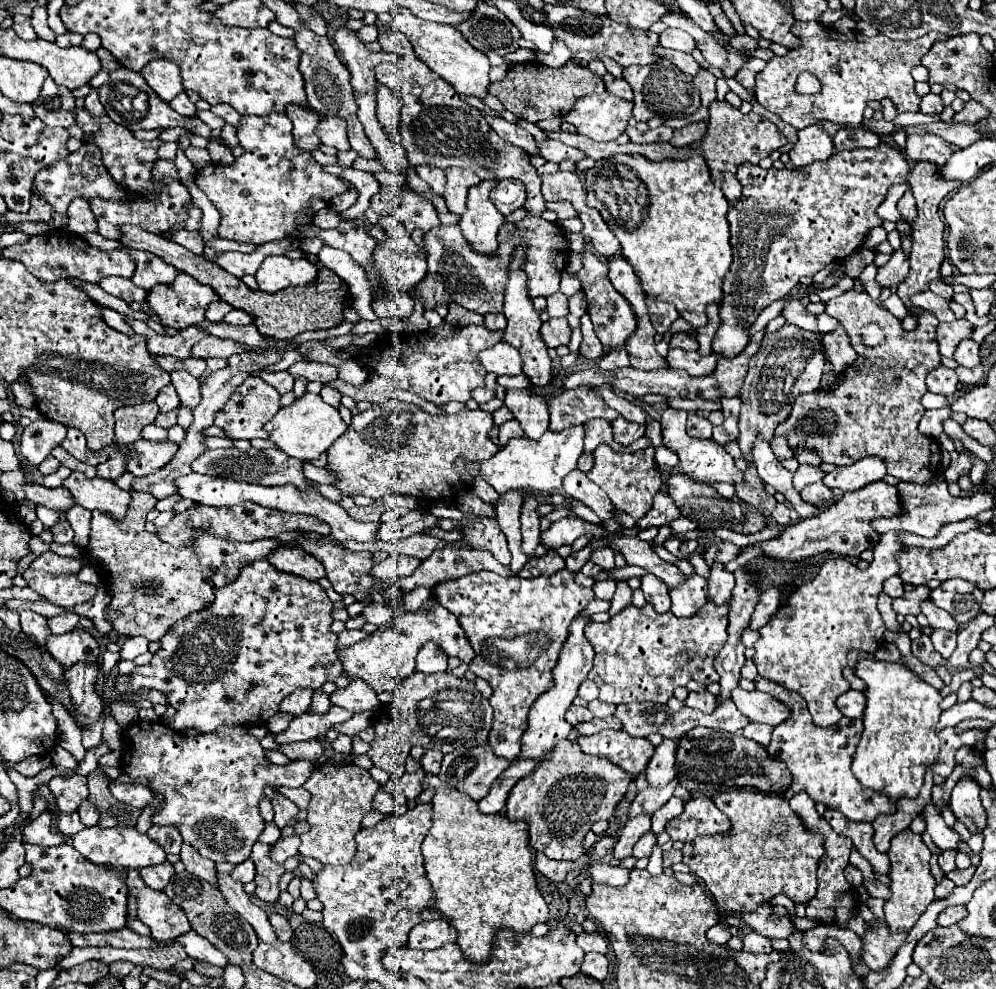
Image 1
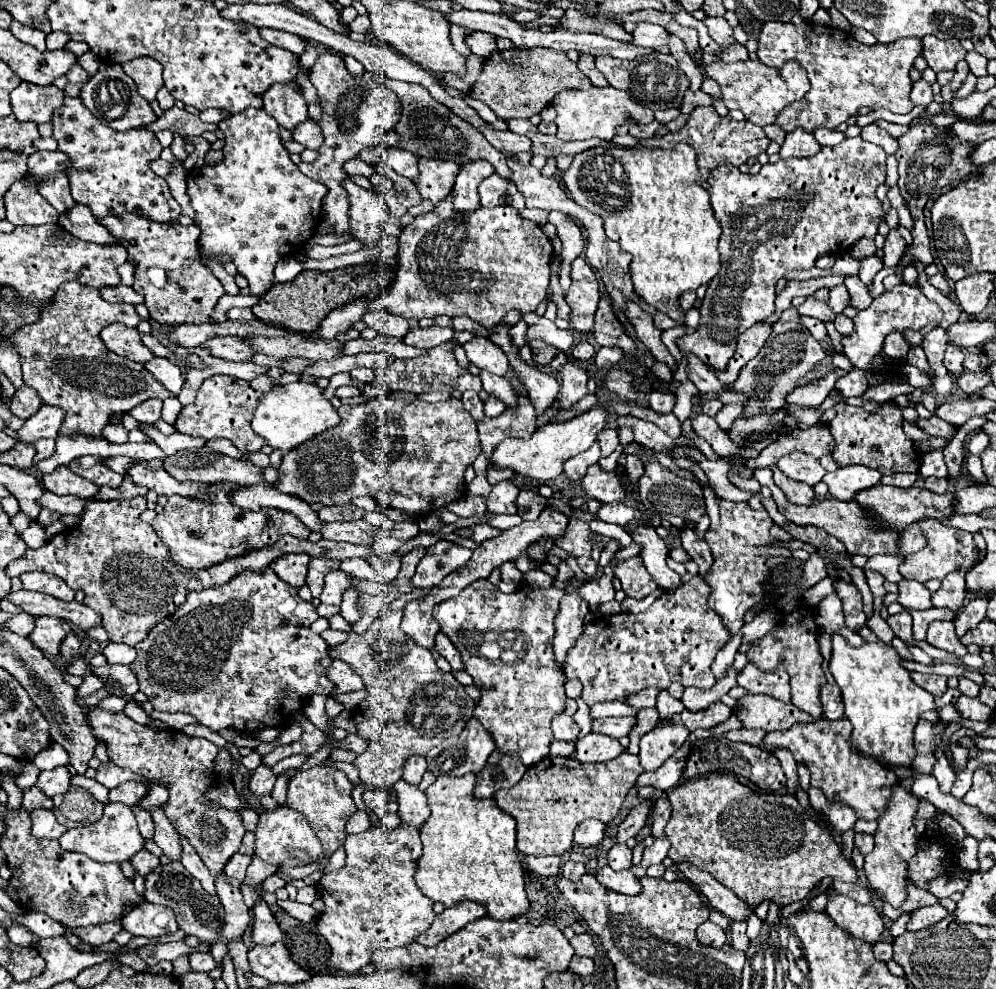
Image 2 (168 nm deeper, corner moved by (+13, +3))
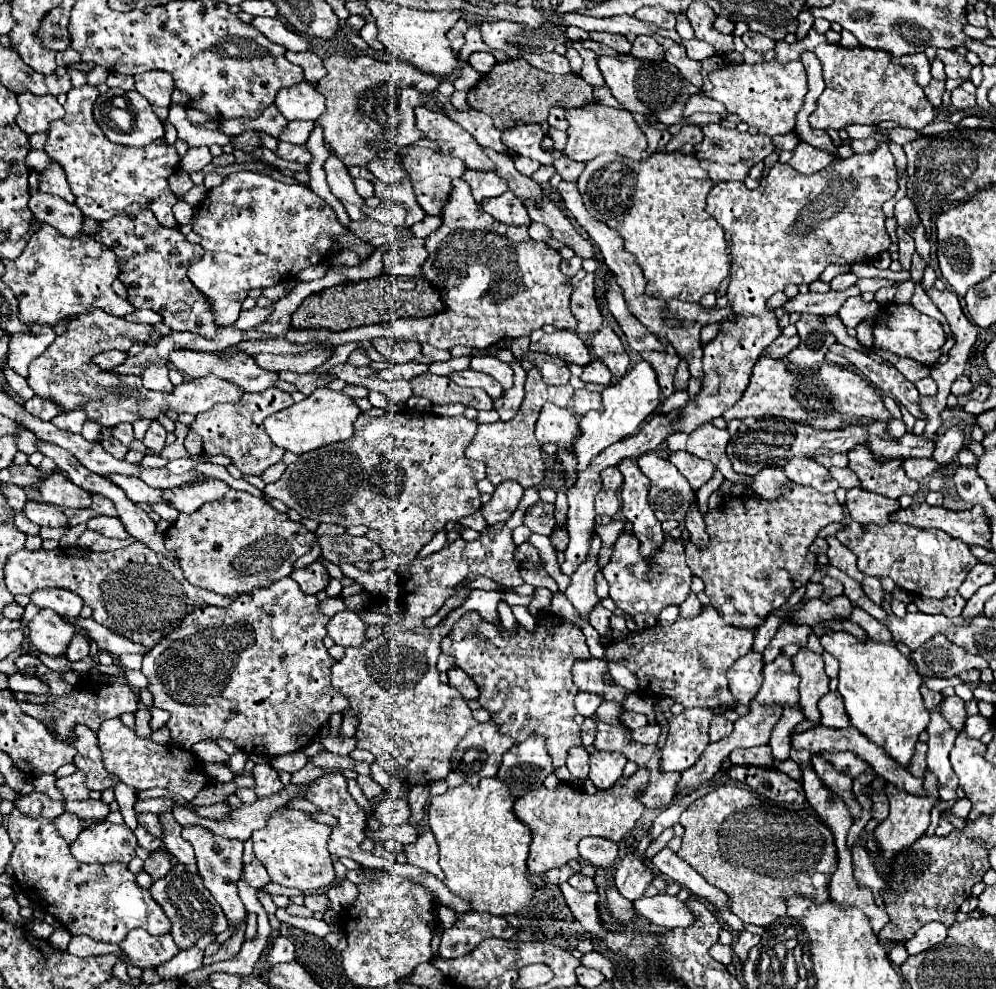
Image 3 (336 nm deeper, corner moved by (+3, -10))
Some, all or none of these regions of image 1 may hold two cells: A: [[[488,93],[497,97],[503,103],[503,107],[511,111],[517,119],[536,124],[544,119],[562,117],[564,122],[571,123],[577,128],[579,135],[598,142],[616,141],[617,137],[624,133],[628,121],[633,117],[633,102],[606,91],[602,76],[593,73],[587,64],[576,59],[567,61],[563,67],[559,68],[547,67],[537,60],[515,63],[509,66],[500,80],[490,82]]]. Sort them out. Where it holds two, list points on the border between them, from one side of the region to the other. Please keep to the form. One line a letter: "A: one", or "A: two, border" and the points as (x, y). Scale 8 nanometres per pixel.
A: two, border (605, 90), (600, 93), (590, 92), (581, 95), (563, 117)

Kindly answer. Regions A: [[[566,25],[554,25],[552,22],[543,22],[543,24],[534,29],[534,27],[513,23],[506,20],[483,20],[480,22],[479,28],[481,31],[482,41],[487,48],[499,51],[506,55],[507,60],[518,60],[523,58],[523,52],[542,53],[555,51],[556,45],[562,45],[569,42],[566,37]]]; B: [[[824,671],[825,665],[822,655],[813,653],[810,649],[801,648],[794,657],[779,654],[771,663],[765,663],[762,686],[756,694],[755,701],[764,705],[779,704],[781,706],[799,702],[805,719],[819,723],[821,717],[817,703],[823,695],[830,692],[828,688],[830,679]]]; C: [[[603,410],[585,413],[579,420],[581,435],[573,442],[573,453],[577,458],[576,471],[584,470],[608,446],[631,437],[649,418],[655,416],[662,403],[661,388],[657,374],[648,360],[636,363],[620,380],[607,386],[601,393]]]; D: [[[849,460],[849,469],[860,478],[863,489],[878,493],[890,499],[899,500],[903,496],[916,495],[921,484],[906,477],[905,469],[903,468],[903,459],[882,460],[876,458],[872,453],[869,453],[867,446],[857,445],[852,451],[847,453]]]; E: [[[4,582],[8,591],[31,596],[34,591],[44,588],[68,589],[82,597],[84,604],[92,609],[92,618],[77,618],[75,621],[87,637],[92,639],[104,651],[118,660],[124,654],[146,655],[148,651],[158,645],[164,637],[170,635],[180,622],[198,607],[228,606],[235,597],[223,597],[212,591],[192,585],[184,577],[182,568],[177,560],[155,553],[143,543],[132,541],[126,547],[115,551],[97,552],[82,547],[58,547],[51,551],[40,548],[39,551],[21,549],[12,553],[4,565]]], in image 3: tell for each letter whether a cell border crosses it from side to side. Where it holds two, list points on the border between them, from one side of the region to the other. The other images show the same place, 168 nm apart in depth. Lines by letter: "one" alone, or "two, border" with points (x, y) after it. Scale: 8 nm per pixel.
A: one
B: two, border (791, 657), (793, 670), (799, 677), (799, 701)
C: one
D: one
E: two, border (90, 618), (117, 634), (142, 644), (148, 650)

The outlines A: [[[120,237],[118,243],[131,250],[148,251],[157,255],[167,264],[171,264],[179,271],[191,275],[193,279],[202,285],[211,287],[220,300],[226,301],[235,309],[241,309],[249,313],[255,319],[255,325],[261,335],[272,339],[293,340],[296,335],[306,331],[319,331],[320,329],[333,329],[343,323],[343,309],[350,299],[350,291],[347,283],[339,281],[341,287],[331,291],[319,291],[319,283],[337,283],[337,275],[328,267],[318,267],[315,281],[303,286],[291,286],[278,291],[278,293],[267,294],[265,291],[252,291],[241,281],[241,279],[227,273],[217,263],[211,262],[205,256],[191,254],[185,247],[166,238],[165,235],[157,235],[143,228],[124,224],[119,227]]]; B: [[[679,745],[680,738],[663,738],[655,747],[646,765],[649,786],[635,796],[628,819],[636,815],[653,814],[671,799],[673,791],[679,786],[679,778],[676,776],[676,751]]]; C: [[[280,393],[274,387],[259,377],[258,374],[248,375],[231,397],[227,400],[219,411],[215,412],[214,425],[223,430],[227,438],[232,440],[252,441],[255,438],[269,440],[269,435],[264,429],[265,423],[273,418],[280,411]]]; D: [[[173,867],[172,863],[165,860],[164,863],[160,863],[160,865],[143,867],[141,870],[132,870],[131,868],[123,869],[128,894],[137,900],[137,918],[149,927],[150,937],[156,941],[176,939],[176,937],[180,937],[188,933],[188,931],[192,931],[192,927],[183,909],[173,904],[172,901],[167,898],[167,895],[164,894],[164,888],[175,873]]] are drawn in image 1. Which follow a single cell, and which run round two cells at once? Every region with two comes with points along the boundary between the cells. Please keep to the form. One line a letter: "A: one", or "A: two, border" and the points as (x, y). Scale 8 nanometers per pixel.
A: one
B: two, border (676, 776), (660, 788), (649, 786)
C: one
D: two, border (139, 870), (141, 878), (149, 886), (154, 890), (163, 891)

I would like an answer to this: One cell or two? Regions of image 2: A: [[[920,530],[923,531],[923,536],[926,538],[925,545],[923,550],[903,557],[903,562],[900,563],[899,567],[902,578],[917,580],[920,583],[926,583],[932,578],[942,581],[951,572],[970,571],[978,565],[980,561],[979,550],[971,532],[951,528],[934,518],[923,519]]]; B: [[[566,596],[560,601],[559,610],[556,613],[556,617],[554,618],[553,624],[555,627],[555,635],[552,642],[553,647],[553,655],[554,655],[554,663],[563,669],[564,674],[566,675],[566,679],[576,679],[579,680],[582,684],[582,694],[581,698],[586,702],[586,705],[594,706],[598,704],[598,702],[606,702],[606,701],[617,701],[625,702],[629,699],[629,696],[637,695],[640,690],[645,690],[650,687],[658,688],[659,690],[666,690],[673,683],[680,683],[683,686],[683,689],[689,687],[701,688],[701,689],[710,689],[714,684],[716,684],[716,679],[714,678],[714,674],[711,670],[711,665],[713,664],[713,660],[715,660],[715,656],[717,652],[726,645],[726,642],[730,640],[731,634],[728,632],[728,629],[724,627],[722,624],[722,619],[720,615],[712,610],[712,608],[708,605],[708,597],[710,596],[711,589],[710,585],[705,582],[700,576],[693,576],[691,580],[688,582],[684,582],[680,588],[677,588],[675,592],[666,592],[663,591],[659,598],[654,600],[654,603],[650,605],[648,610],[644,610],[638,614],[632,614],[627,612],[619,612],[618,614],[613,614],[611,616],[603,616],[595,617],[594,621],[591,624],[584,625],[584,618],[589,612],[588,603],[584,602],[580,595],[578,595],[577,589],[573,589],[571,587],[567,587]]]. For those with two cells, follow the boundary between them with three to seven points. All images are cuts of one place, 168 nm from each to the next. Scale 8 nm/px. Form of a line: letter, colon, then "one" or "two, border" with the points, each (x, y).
A: one
B: two, border (584, 625), (583, 630), (565, 657), (565, 661), (562, 664), (563, 668)

